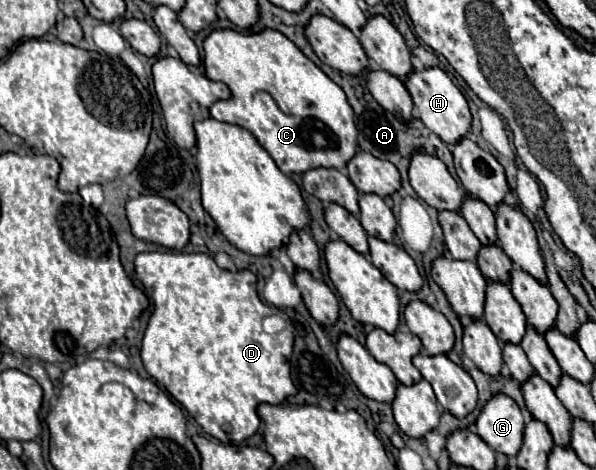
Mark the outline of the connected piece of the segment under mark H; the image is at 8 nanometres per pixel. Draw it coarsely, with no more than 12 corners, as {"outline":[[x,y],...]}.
{"outline":[[441,68],[413,70],[417,118],[445,144],[469,132],[467,100]]}

